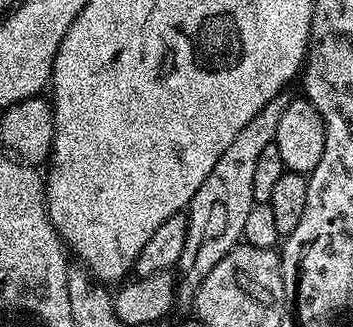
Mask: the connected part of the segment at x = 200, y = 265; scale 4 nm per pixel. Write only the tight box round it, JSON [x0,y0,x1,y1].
[176,94,291,301]

